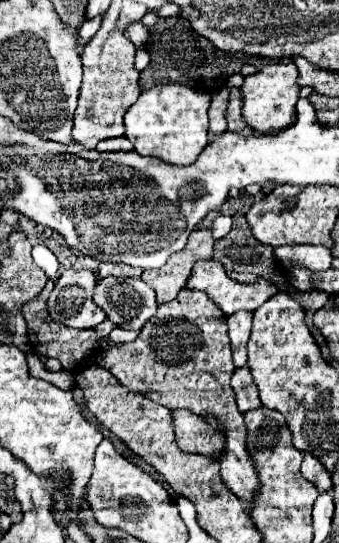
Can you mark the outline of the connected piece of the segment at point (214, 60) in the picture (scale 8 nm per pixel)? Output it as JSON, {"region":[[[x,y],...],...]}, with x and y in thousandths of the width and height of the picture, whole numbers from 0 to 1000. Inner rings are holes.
{"region":[[[475,31],[463,39],[463,46],[445,50],[445,68],[440,68],[428,90],[445,101],[445,116],[434,120],[434,127],[416,131],[416,164],[440,164],[463,153],[540,153],[558,160],[587,160],[605,171],[634,171],[664,157],[664,149],[687,134],[705,134],[717,120],[746,116],[746,120],[770,123],[782,112],[770,105],[740,105],[740,101],[717,101],[717,98],[658,98],[658,94],[634,90],[617,72],[593,68],[587,61],[569,61],[569,50],[558,46],[558,39],[546,31]]]}

